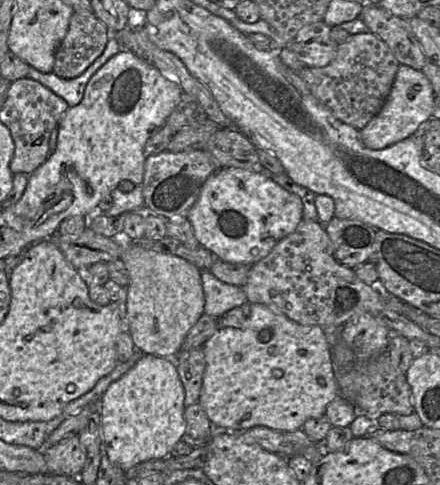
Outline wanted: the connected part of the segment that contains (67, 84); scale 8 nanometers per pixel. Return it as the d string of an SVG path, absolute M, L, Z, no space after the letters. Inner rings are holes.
M115 37L108 40L105 50L99 58L97 58L89 68L80 76L74 79L64 79L58 77L53 72L41 73L30 66L27 78L33 79L49 88L56 95L63 98L69 107L78 105L85 93L87 83L91 77L113 56L120 52L120 45Z

